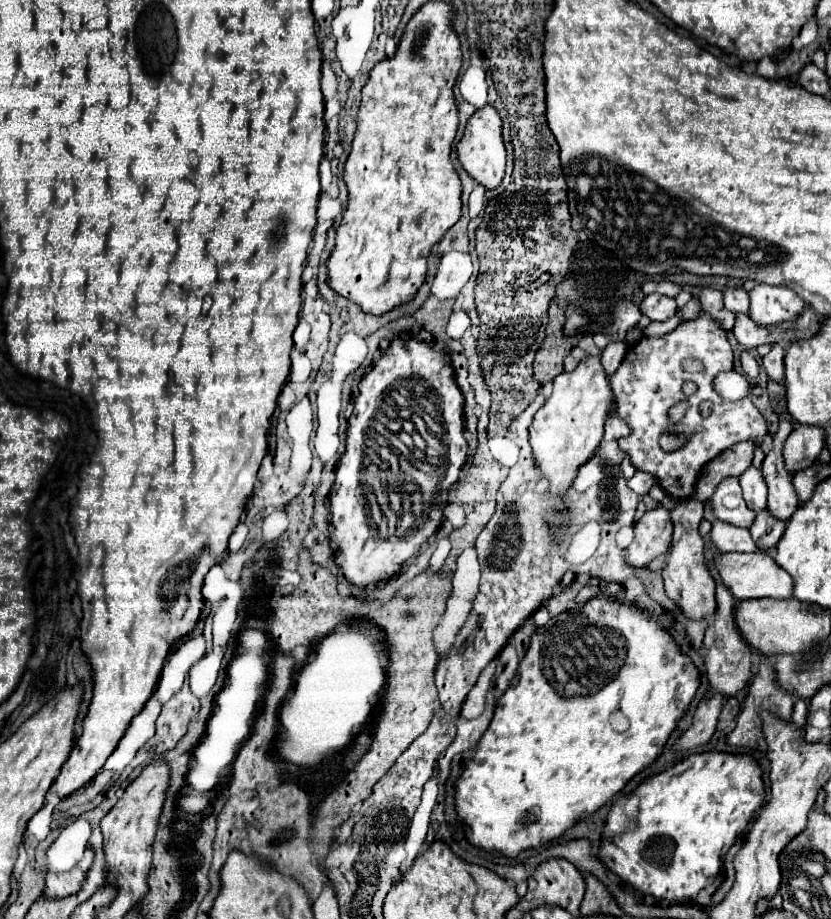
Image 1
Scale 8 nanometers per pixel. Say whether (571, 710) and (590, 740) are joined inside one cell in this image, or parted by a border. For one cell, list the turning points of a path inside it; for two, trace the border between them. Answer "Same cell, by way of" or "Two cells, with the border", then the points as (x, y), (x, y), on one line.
Same cell, by way of (583, 724)

